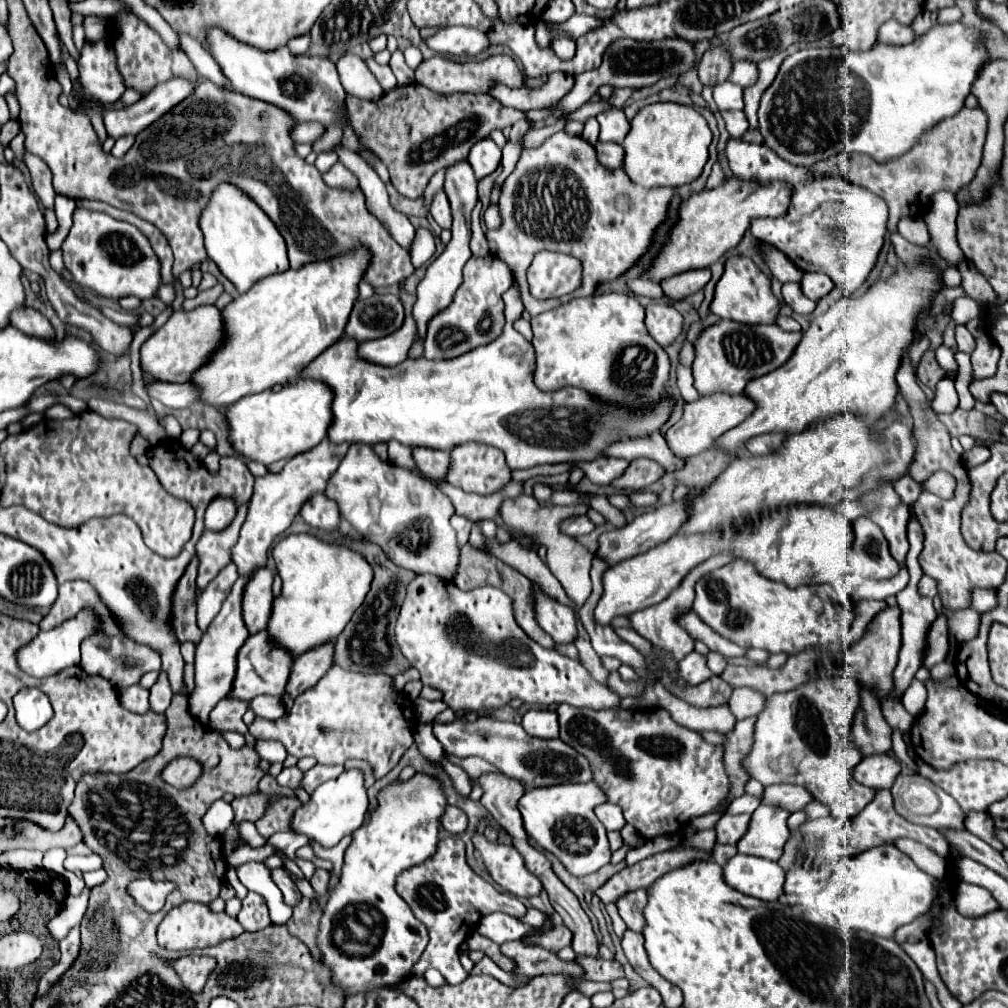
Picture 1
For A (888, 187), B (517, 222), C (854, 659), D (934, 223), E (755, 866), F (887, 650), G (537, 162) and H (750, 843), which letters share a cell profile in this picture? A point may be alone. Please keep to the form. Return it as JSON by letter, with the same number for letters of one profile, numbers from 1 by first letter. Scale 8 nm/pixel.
{"A":1,"B":2,"C":3,"D":4,"E":5,"F":3,"G":2,"H":6}

